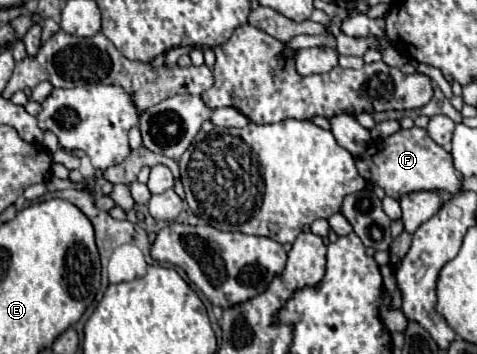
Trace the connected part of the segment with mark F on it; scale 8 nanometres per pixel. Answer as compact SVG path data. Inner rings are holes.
M399 129L383 141L371 143L361 157L355 157L355 165L361 177L369 183L379 185L389 197L399 199L411 191L439 191L445 189L449 193L457 193L461 185L461 177L453 167L451 155L439 147L433 139L427 137L423 129Z

